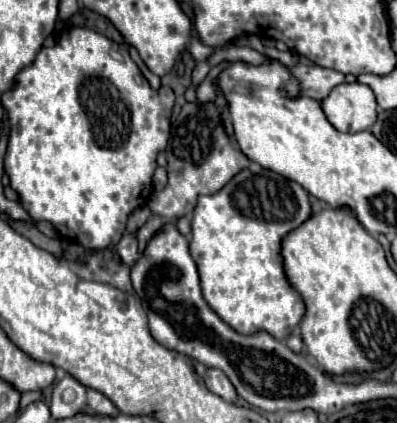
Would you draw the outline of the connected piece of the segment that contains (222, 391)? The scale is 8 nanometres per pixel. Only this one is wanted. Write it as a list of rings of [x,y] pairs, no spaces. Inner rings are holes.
[[[208,369],[206,375],[204,375],[204,383],[212,393],[220,395],[228,403],[234,403],[238,399],[234,385],[228,381],[228,377],[220,369]]]

